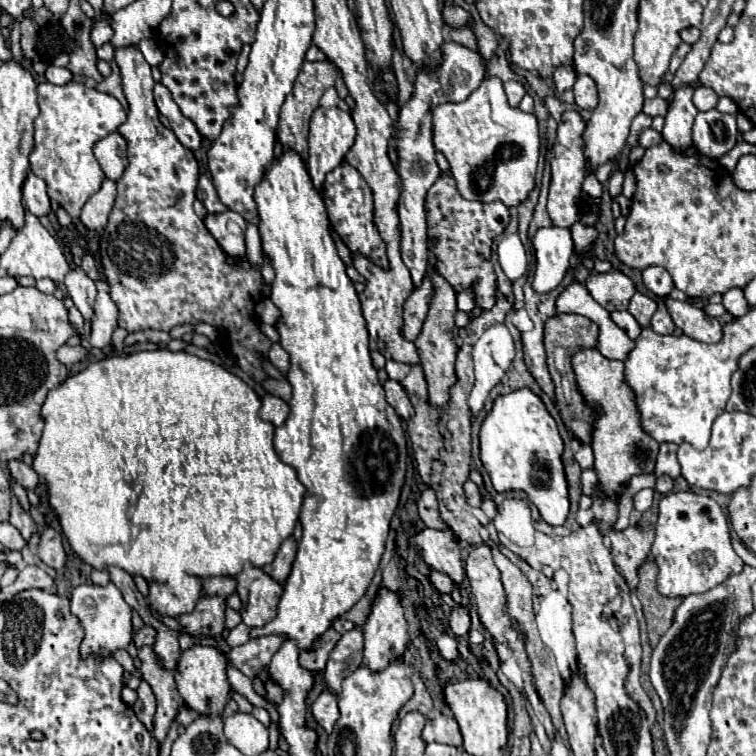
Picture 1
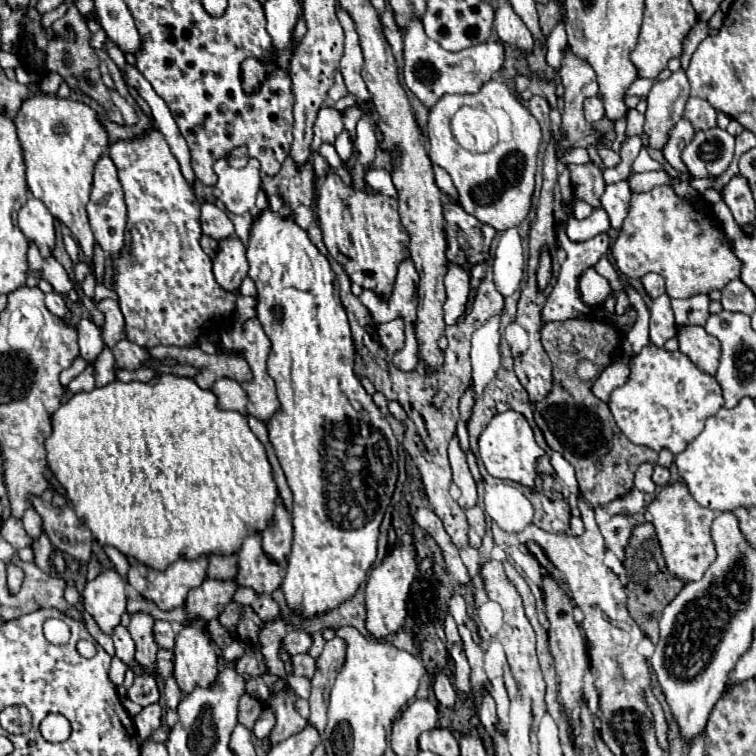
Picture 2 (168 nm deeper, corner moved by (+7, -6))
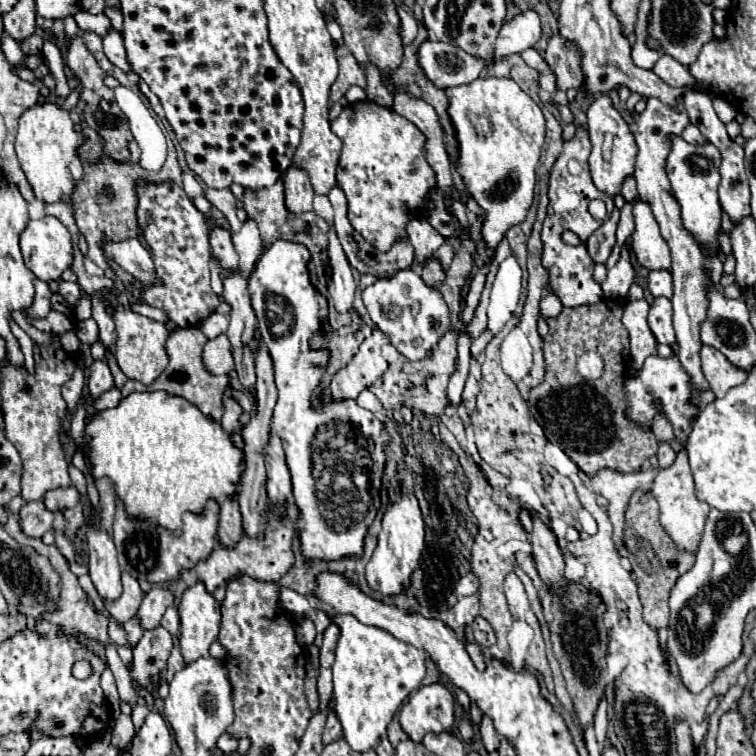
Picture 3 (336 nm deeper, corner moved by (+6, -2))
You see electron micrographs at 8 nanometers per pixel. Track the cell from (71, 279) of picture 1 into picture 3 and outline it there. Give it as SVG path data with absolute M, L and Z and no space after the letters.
M95 359L89 365L89 379L87 379L87 391L89 391L91 399L95 399L95 395L107 391L107 387L111 387L111 385L113 385L113 377L111 377L107 363Z

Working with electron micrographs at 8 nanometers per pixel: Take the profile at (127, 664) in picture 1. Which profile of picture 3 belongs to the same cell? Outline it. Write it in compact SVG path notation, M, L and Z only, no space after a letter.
M67 487L67 489L51 489L45 493L43 499L45 507L49 511L59 511L59 509L67 509L67 507L75 507L79 503L79 493L75 491L75 487Z

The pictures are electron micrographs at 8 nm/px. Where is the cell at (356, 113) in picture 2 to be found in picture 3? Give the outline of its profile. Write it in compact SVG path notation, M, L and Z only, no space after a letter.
M359 101L347 105L341 111L341 115L335 119L335 123L331 123L331 131L343 143L341 159L337 167L337 185L347 195L349 221L373 247L387 251L387 247L391 247L391 243L399 235L405 235L405 223L415 215L417 217L423 215L421 213L423 199L429 187L435 187L435 173L425 161L425 153L423 153L425 137L411 121L373 101Z

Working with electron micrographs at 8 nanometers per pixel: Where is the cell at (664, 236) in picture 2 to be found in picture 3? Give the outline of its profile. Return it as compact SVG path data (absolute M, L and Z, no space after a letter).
M637 201L633 205L633 217L635 231L631 235L631 251L635 253L637 263L649 271L671 271L671 251L667 247L667 241L661 237L659 223L655 223L649 203Z

